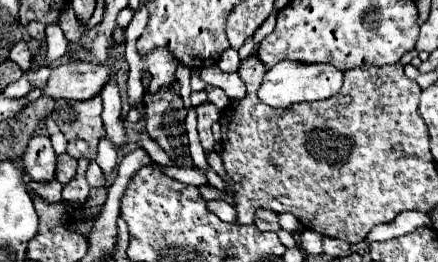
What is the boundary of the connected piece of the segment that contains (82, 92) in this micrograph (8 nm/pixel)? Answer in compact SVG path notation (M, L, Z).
M70 58L66 64L52 66L52 74L42 88L42 96L66 98L66 100L88 100L98 94L98 88L106 82L106 70L92 62Z

